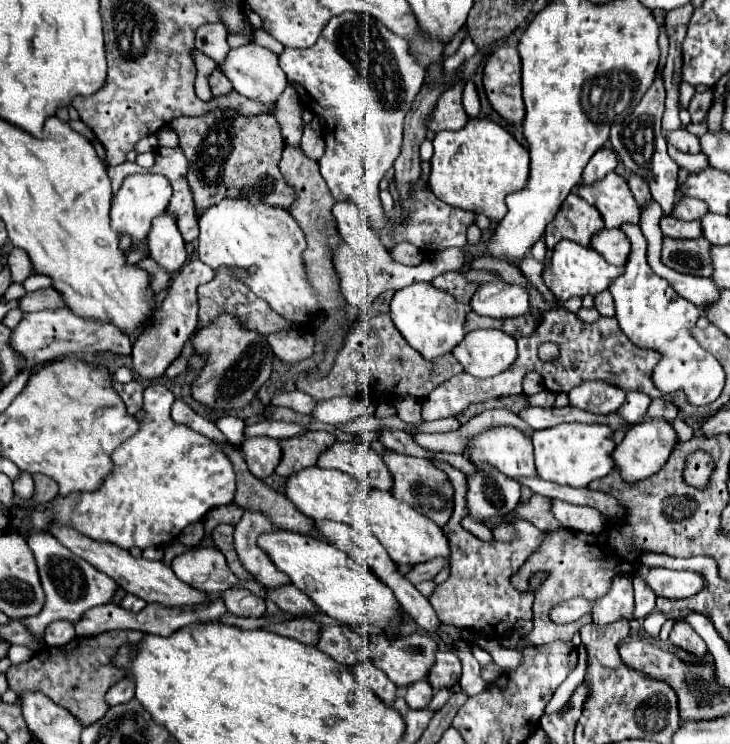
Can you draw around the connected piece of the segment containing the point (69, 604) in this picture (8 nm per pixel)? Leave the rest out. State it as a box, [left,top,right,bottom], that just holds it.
[20,512,118,648]

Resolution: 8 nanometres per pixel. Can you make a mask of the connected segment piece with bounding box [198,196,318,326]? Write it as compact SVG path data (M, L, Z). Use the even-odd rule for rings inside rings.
M246 196L238 198L222 198L222 202L210 206L200 216L200 238L198 238L198 256L210 268L228 266L242 278L252 292L266 300L272 310L288 320L298 320L302 326L318 312L318 302L314 300L314 292L306 282L302 252L306 250L306 240L296 224L284 208L274 208L268 204L252 204ZM254 266L256 272L246 276L244 270Z

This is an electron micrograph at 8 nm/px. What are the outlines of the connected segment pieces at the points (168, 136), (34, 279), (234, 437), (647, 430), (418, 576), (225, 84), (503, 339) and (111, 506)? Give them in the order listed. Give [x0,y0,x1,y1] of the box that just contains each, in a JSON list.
[[156,126,178,148],[24,276,50,290],[216,416,244,446],[612,418,678,482],[406,560,446,584],[208,68,232,96],[452,330,516,378],[52,384,236,550]]

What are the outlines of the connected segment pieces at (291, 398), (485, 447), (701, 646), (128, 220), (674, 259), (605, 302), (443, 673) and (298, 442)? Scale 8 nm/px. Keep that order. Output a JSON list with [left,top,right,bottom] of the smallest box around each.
[[271,389,314,415],[468,426,538,478],[668,622,706,656],[110,174,172,246],[662,236,712,276],[594,292,614,316],[426,650,460,690],[276,430,334,478]]

